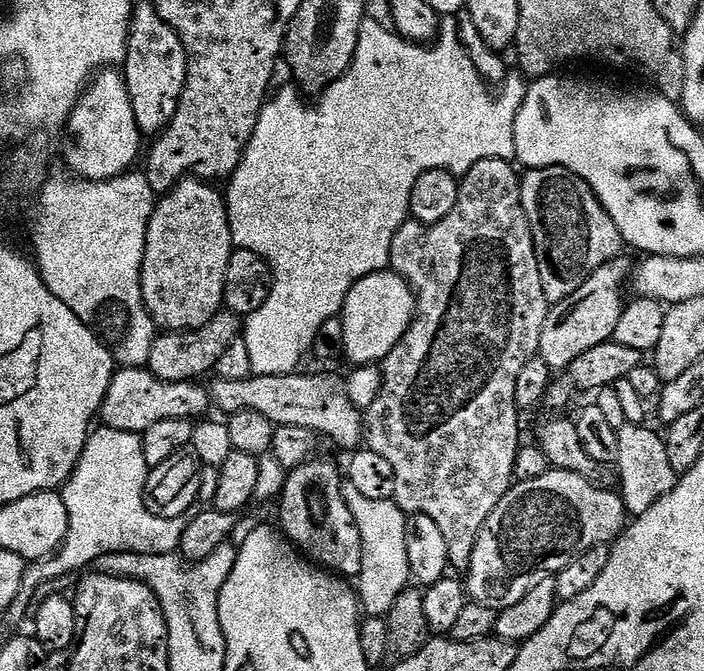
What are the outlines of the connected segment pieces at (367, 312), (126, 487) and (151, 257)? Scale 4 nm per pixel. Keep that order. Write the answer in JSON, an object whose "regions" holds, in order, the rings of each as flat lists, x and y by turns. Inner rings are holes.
{"regions":[[[391,270,375,272,359,280,344,299,344,311,342,313,344,321,343,355,348,355,348,360,352,366,372,366,377,362,384,361,390,354,390,350,394,350,394,346,398,346,400,339,408,332,408,328,412,324,412,317,415,315,416,298,413,290,395,272]],[[101,427,99,431,89,435,72,477,62,489,68,515,64,543,55,556,25,567,22,578,25,597,34,595,51,580,60,580,71,572,83,573,87,564,95,565,104,556,122,552,165,556,179,549,184,524,157,516,146,499,150,469,143,439,126,438,125,433,115,432,112,428]],[[185,178,179,180,169,192,163,193,159,197,154,214,150,218,150,226,146,234,146,250,144,251,144,265,142,266,142,294,144,295,144,305,148,308,148,314,152,321,156,323,157,329,170,332,191,332,193,328,201,328,214,318,216,313,224,308,224,287,226,286,226,270,230,266,230,258,234,251,232,242,232,231,228,221,228,206,223,195,215,192,211,183,205,182,199,178]]]}

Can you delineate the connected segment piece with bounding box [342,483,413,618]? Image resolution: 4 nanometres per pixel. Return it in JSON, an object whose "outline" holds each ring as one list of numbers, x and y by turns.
{"outline":[[345,483,342,495,348,508,352,511,354,522,362,538,362,570,358,577,358,599,363,611,372,618,387,617,394,606,398,594,409,587,413,579,410,561,406,552,406,524,408,516,399,503,391,500,375,500,372,496,358,494,350,483]]}

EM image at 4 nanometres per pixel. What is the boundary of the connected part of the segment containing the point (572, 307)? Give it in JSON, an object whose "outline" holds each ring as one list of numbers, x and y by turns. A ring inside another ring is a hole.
{"outline":[[617,258,596,270,586,283,570,294,570,298,551,305,538,345,539,359,544,361,547,368,571,369,572,363,582,358,586,350,594,350,594,346,602,346,613,339,622,311,620,287,627,280,629,283,630,268,628,272,624,258]]}

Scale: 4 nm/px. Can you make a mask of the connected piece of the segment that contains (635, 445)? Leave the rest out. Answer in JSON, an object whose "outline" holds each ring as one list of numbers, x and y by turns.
{"outline":[[626,423,617,431,618,458,615,467,618,469,618,492,624,497,625,509,633,517,642,515,654,502,658,502,670,490,675,488,678,474,670,466,670,454,666,454,664,436,651,432,643,423]]}

